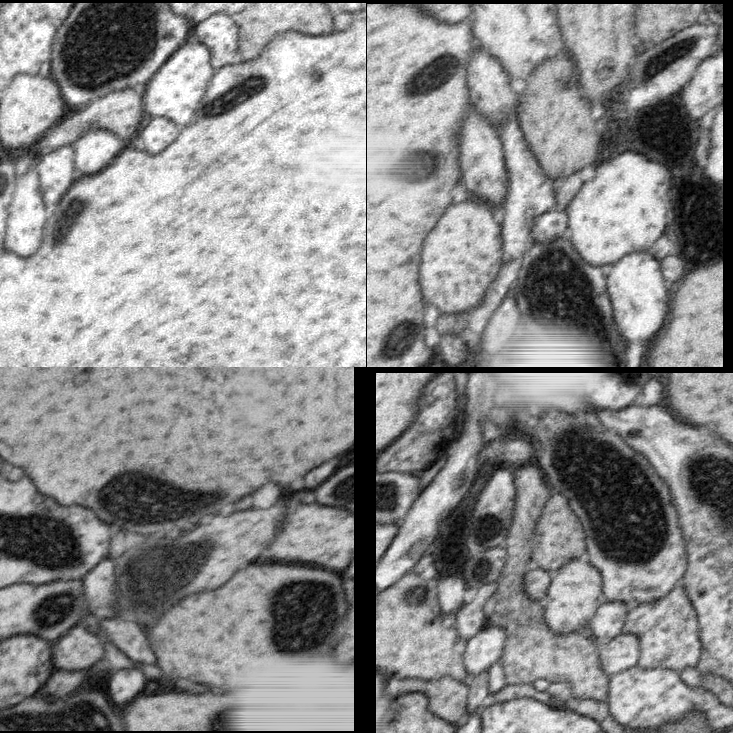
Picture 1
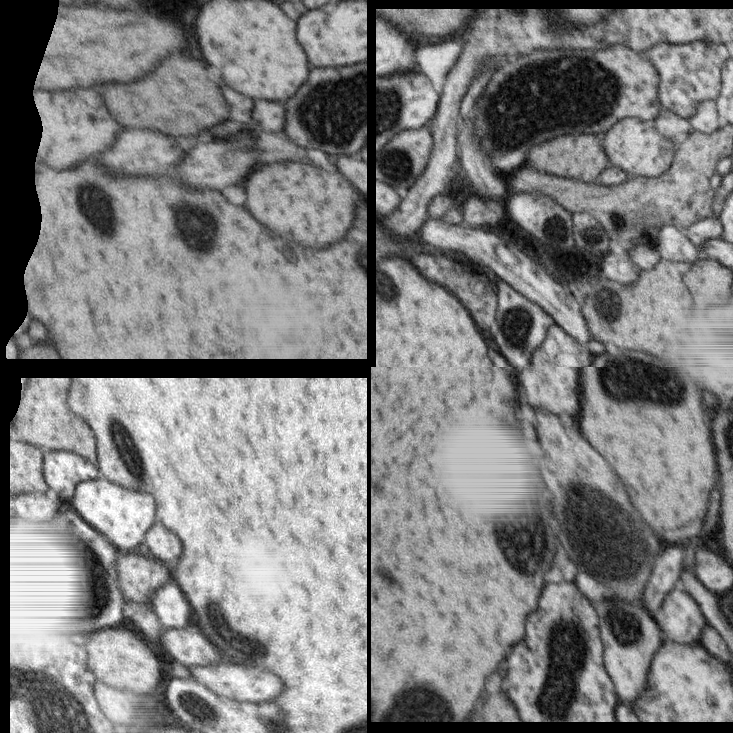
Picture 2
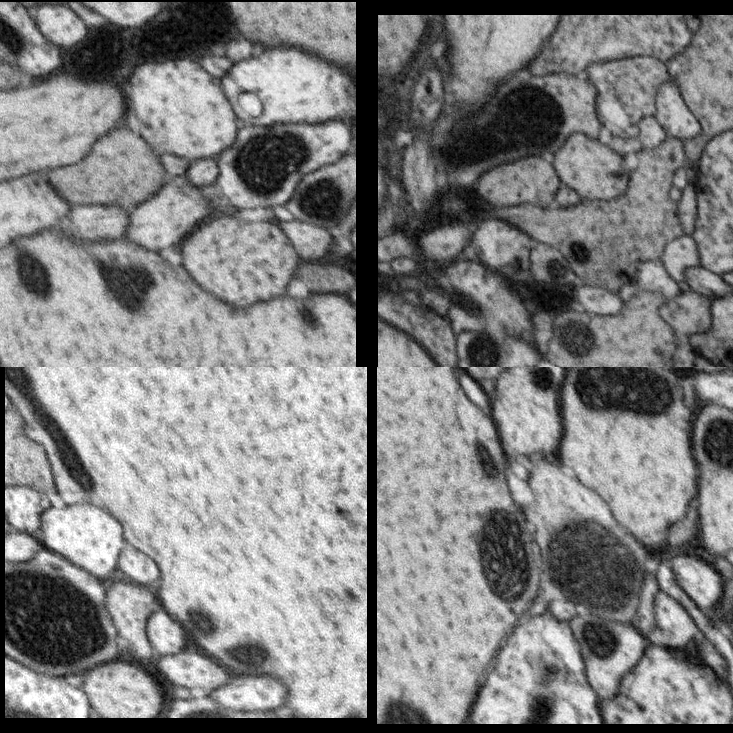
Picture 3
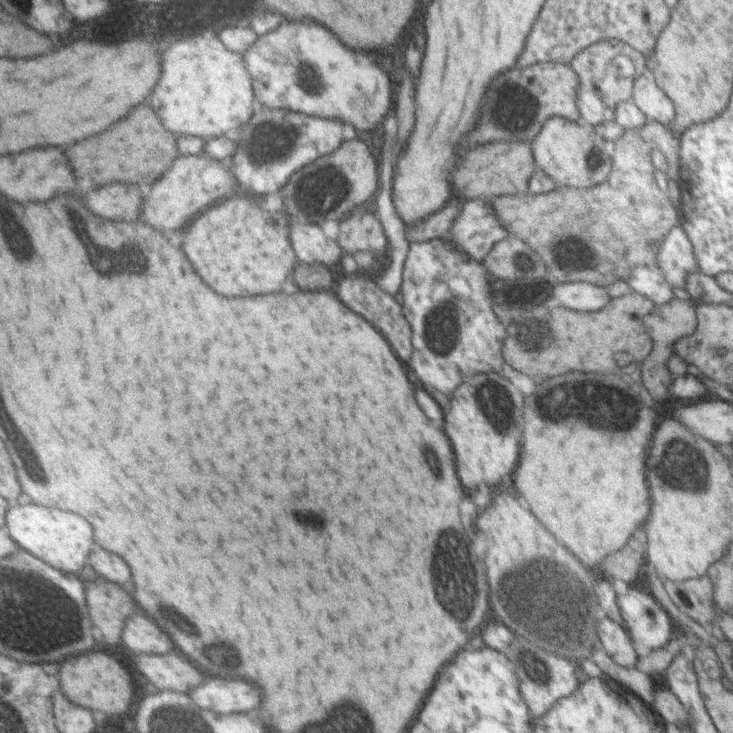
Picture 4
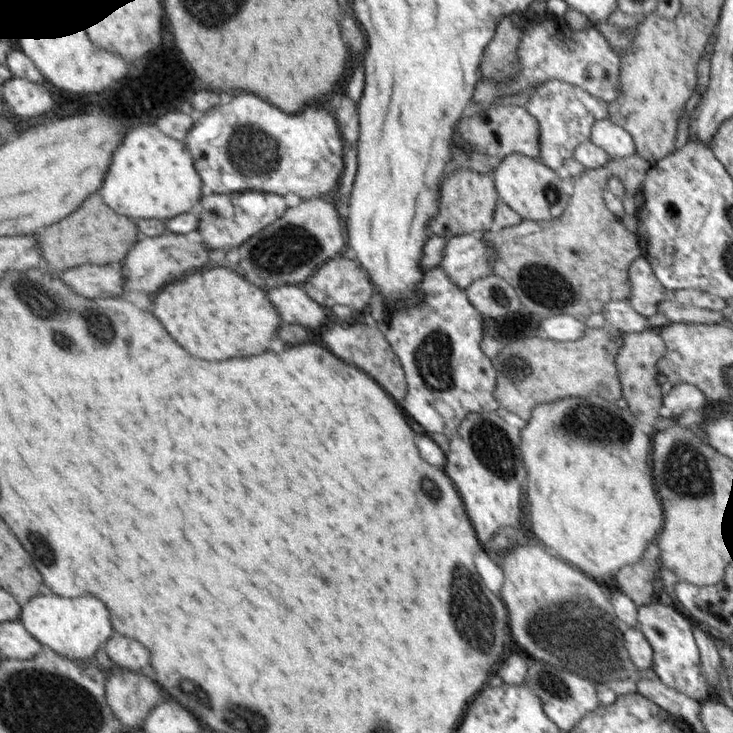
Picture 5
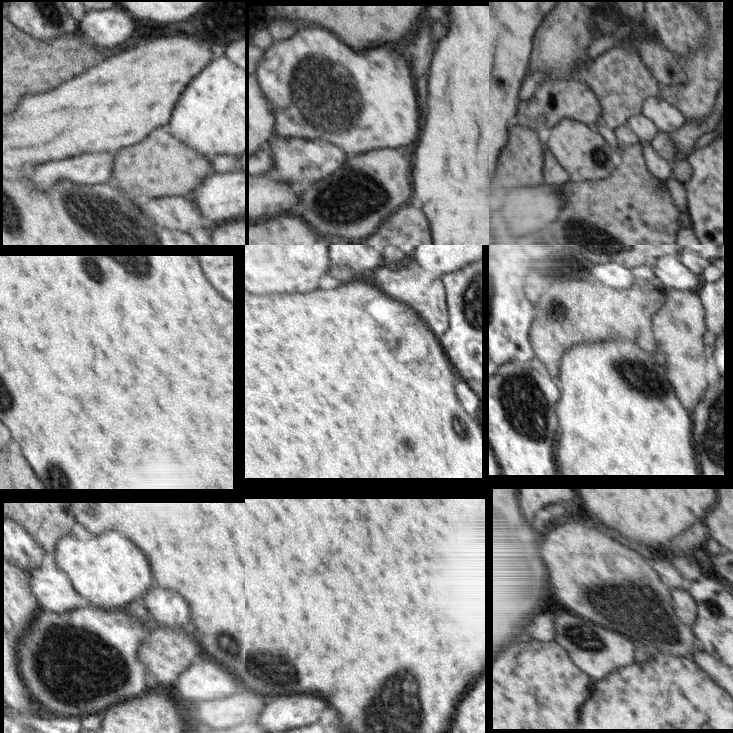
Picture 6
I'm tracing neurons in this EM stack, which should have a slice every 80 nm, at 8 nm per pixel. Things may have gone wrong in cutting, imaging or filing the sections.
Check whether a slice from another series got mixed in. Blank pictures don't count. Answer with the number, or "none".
none

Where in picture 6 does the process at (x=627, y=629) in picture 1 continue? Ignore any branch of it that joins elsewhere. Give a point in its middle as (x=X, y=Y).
(x=621, y=81)

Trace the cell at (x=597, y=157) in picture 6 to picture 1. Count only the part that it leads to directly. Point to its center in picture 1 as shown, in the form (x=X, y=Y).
(x=573, y=593)

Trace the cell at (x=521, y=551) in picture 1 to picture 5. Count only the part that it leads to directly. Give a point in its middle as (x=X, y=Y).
(x=573, y=266)

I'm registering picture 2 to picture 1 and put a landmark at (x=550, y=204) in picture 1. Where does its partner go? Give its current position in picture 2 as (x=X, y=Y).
(x=239, y=115)

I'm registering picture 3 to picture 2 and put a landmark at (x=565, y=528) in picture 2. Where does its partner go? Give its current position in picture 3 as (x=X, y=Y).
(x=543, y=555)

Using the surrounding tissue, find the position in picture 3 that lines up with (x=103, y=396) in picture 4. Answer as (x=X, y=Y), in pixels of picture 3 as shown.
(x=141, y=389)

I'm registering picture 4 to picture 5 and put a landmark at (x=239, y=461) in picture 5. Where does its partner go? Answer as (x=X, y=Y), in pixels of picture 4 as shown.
(x=250, y=393)

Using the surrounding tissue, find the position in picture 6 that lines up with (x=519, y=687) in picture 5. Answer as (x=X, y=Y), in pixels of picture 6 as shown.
(x=554, y=639)

